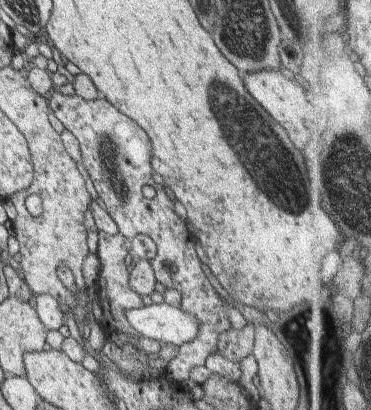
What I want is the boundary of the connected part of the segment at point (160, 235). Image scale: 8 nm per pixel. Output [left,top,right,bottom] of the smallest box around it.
[49,88,231,381]

